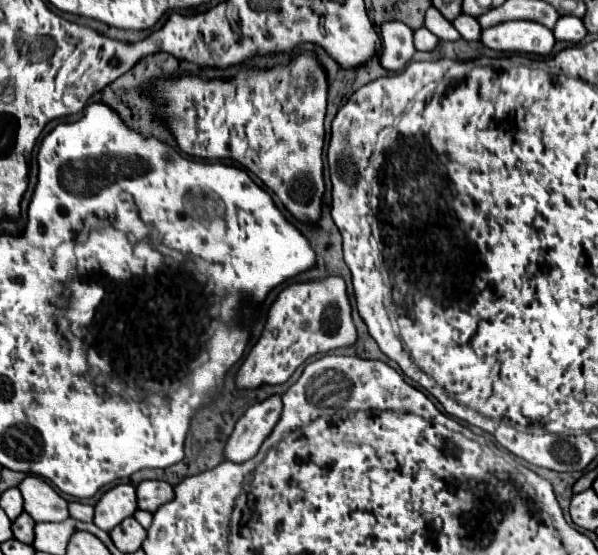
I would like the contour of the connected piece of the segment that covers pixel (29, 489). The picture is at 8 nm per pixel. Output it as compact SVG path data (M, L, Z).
M26 476L18 490L24 498L24 512L28 512L36 522L62 522L70 516L66 500L46 480Z

